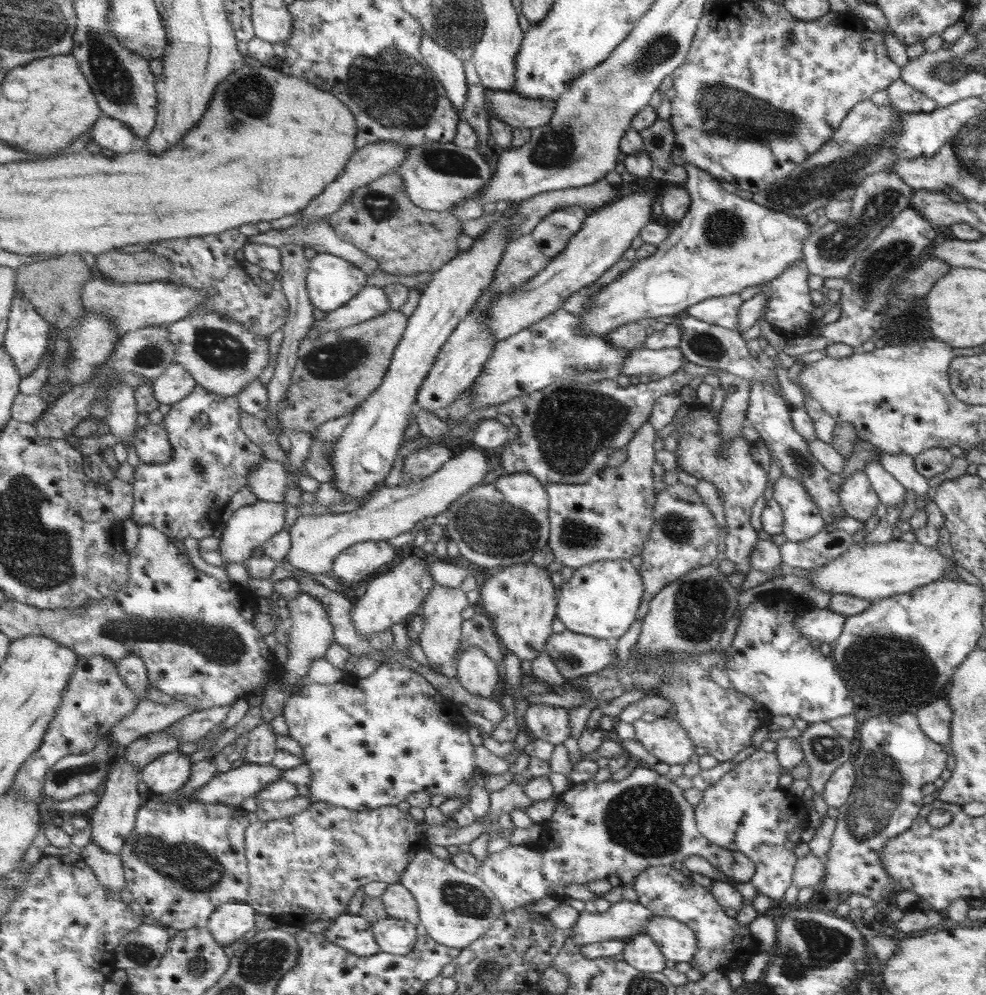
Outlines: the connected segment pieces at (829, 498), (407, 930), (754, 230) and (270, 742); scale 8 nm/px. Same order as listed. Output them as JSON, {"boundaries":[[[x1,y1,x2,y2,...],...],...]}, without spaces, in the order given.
{"boundaries":[[[751,382,751,384,753,386,751,386,751,394,749,394,747,424,751,424,751,428,759,434,759,440,765,444,771,462,779,464,781,478,791,478,791,480,799,482,803,486,805,494,815,502,815,510,817,510,819,518,823,520,825,528,833,528,835,522,839,522,841,518,847,516,843,512,841,498,839,498,845,478,831,474,829,470,825,470,825,466,821,466,813,458,813,454,809,452,809,442,791,424,791,410,787,408,785,400,769,386,761,386,757,382]],[[381,920,373,924,375,938,383,952,387,954,401,954,409,956,417,948,419,936,415,930,415,924,403,922,403,920]],[[685,166,685,172,685,192,689,196,689,208,685,216,669,226,669,236,657,246,655,254,645,260,637,260,633,268,625,272,617,282,611,282,609,286,599,290,589,314,581,316,581,324,585,324,591,334,609,334,611,330,625,326,625,322,637,322,639,318,675,316,703,300,735,296,743,288,777,280,777,276,793,266,793,262,803,260,803,242,813,232,817,232,817,226,811,226,805,216,765,208,753,200,729,194,721,188,719,180,693,166]],[[261,724,249,734,251,742,243,756,247,764,273,764,279,748,277,748,277,734,271,724]]]}

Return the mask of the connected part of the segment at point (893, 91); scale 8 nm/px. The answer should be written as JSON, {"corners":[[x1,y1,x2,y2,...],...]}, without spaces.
{"corners":[[901,78,895,80,885,90,885,98,889,100,889,104,895,110,899,110,903,114,927,114,937,108,937,104,933,100,925,98,925,94,921,94,919,90,913,90,911,86,907,86]]}

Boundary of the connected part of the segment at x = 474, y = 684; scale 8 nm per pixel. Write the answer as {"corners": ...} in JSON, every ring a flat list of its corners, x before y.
{"corners":[[465,646,459,656,459,680,477,696,495,698,493,692,499,684,499,668,501,666,495,664,479,646]]}

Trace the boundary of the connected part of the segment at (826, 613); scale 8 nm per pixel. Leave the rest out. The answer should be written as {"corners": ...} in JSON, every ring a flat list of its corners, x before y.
{"corners":[[811,610,807,612,803,618,795,620,795,628,809,636,811,640,821,640,833,646,833,642,841,636,843,632,843,624,845,624,847,616,837,614,833,610]]}

